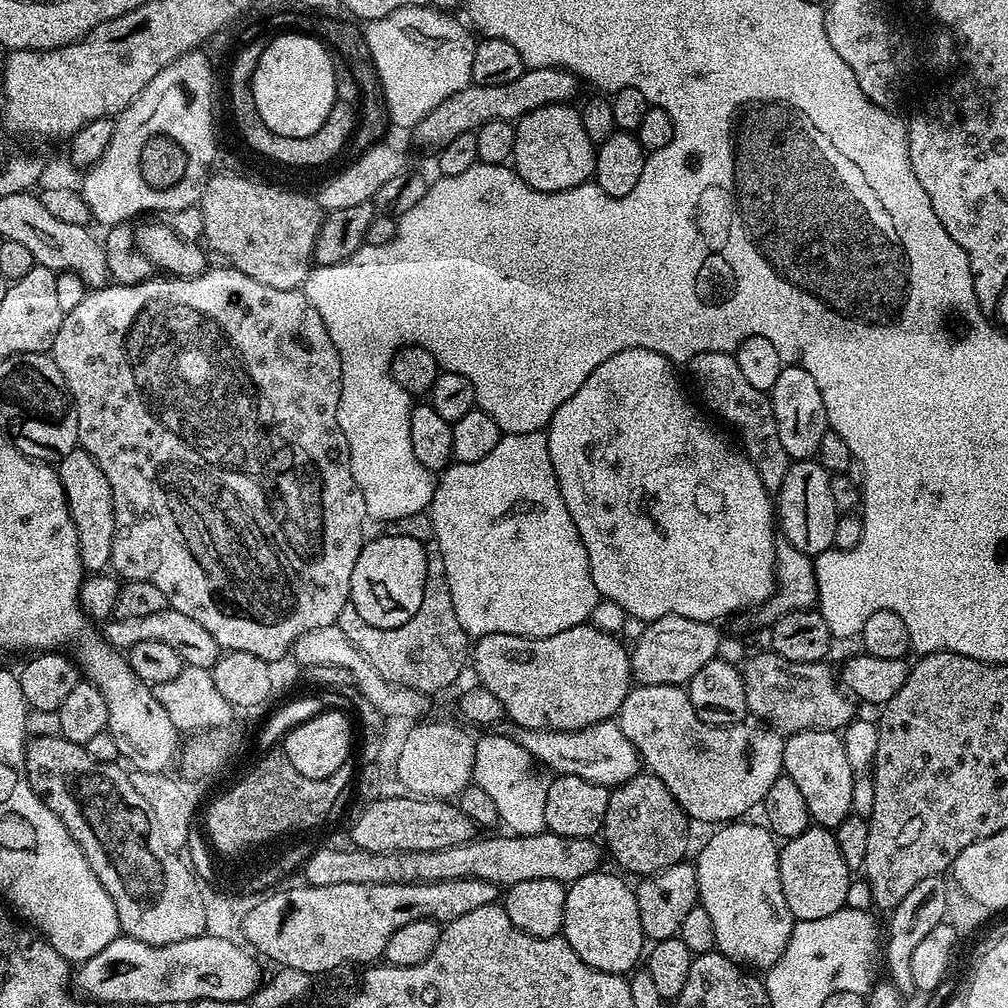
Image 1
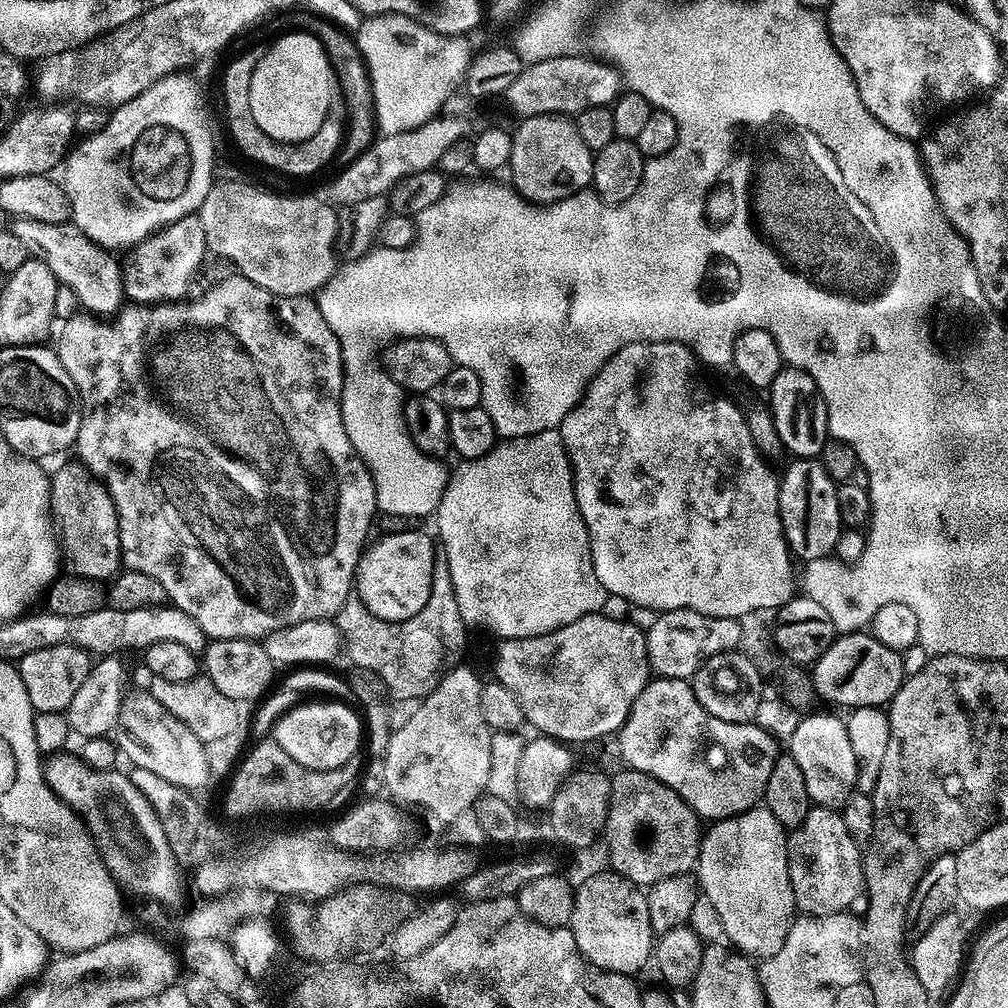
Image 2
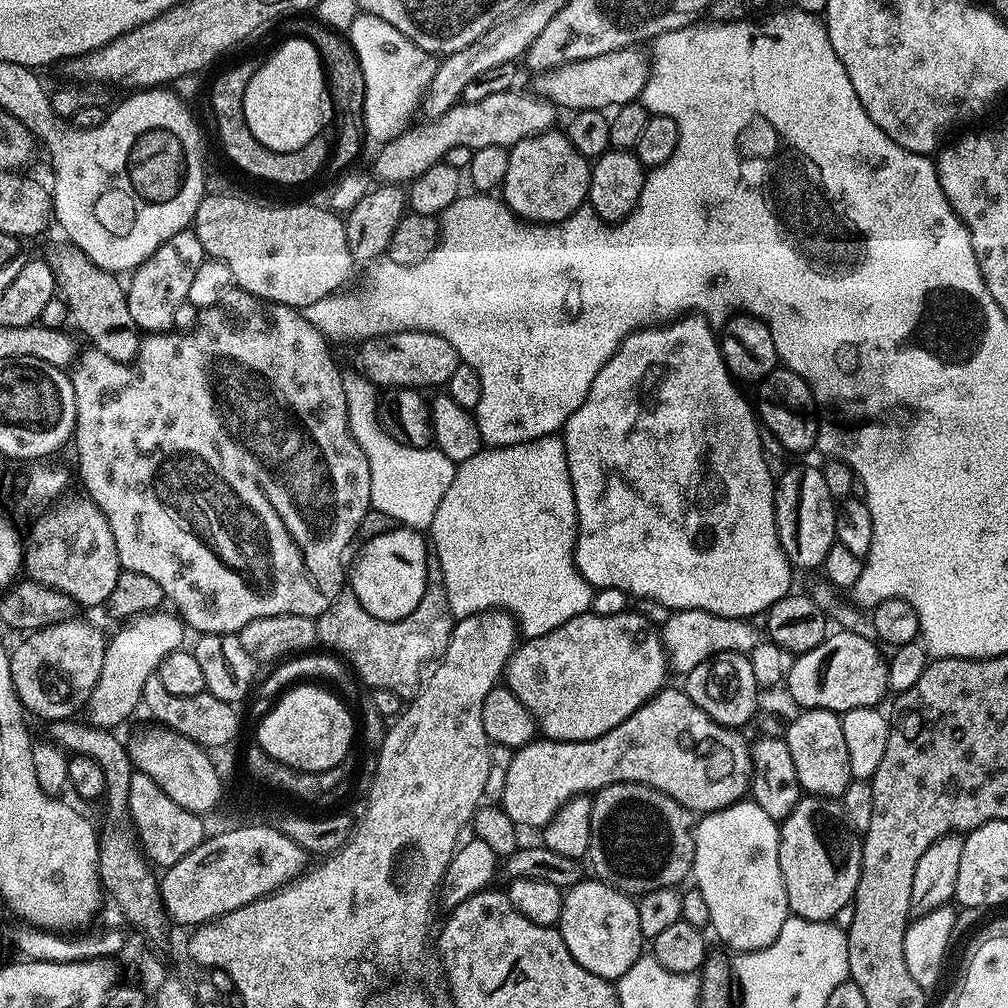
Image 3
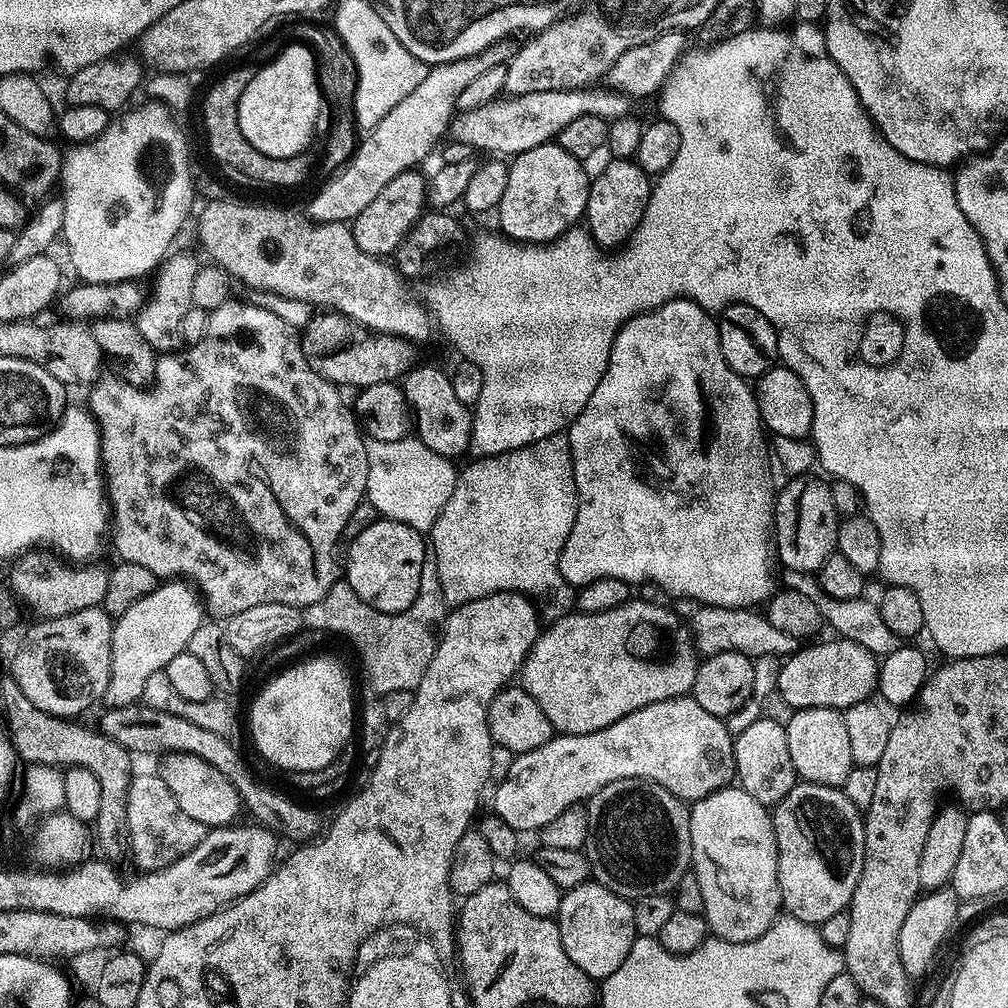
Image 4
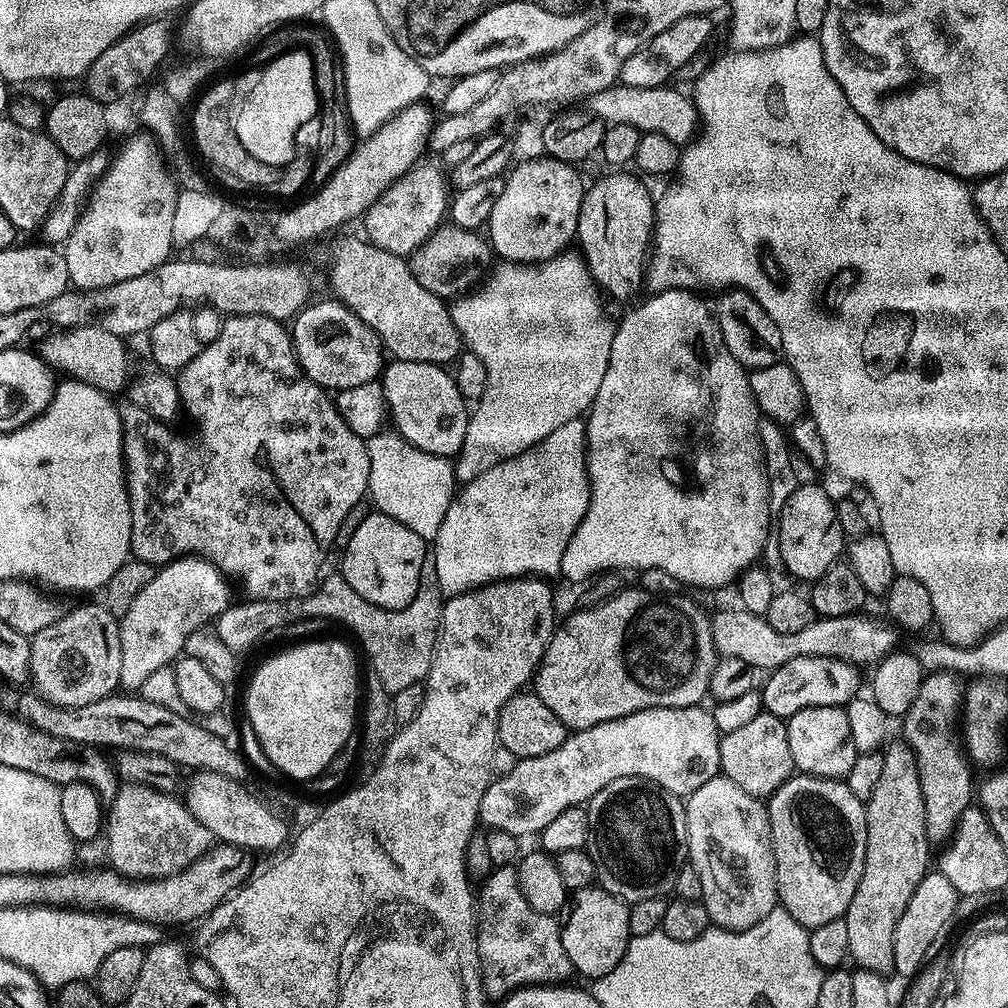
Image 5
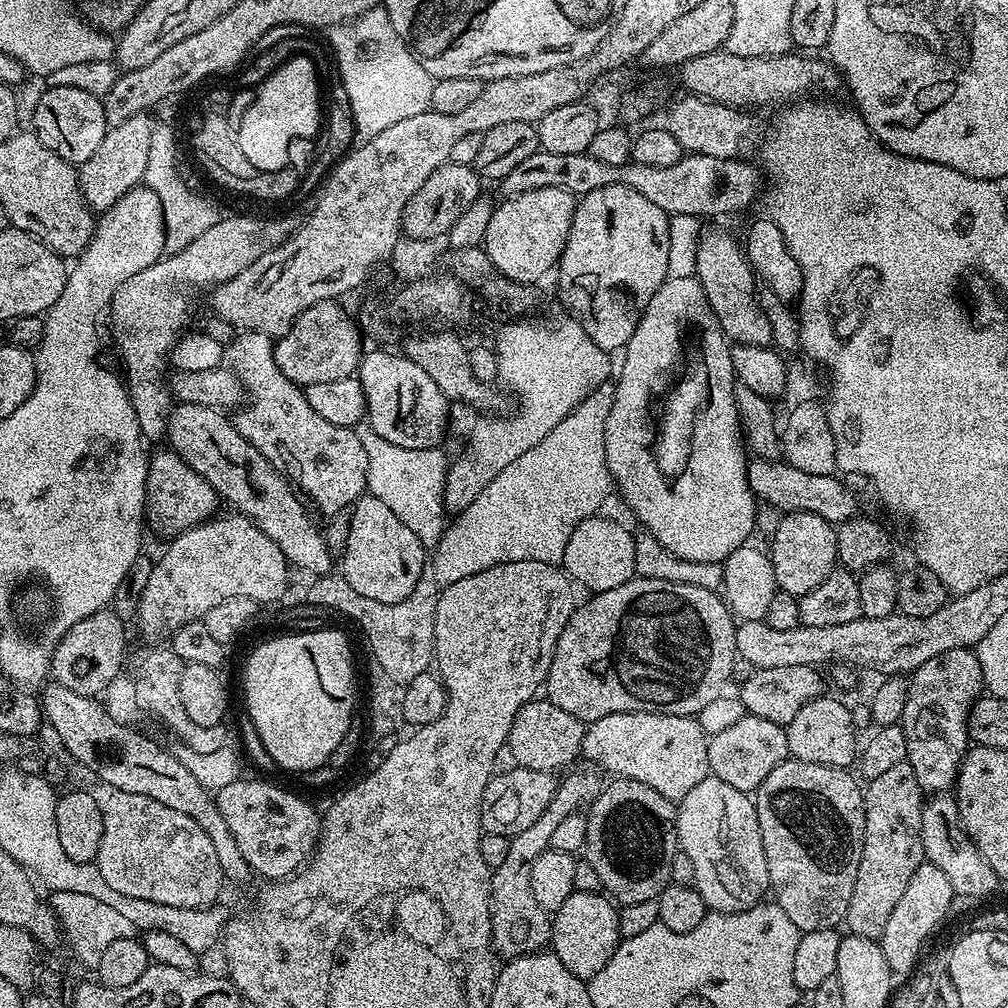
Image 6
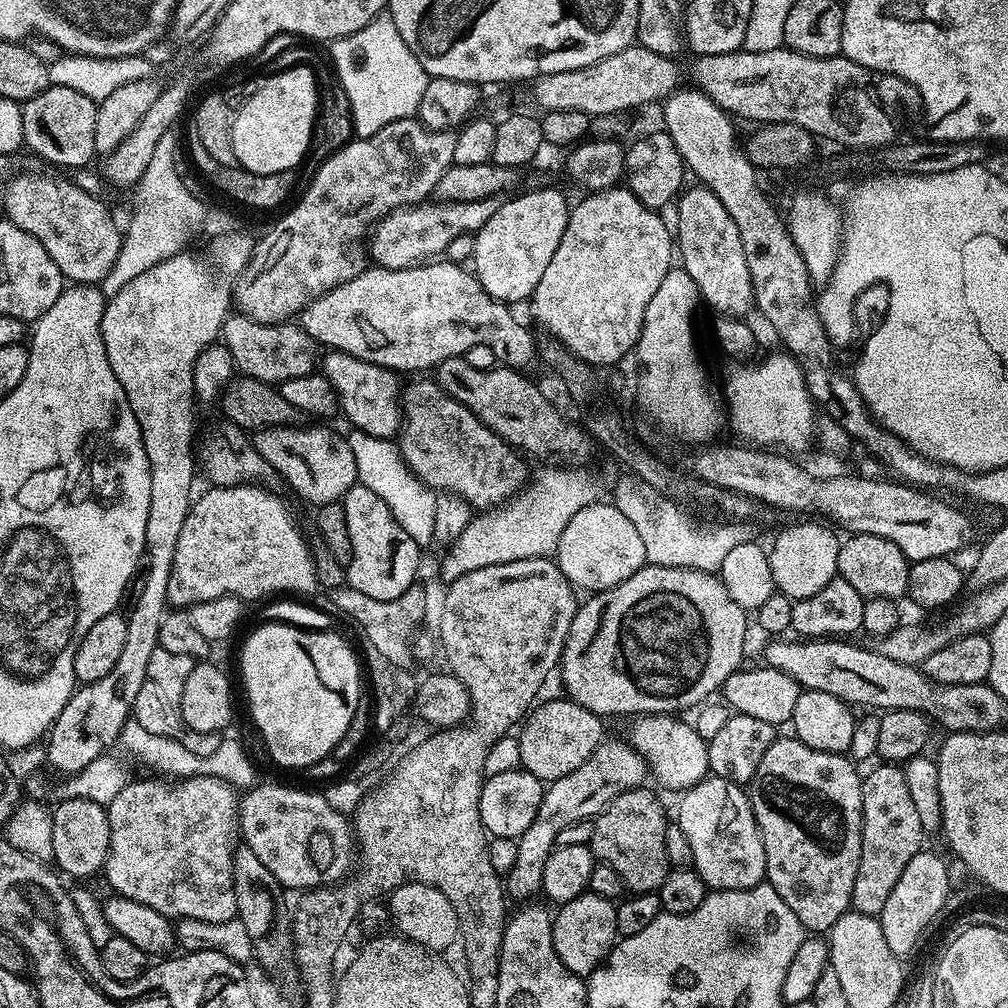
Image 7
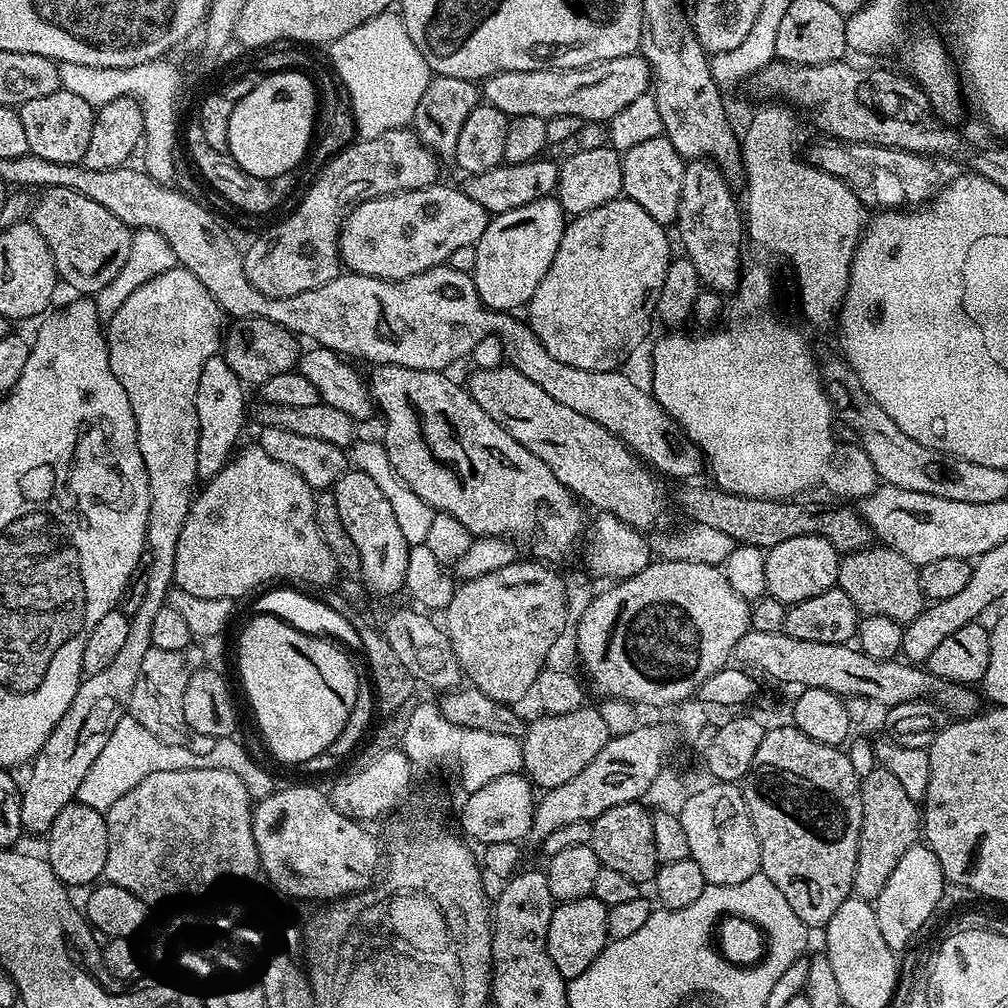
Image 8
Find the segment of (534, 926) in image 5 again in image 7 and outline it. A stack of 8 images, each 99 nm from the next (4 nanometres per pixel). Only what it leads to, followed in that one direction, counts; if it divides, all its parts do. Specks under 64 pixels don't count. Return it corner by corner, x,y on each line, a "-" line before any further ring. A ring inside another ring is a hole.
601,742
594,750
594,754
590,754
590,758
586,758
586,762
582,762
582,766
578,766
578,770
573,770
571,774
566,774
566,778
558,778
551,781
544,788
544,797
536,811
536,820
529,828
520,835
516,840
518,846
518,858
514,861
514,866
510,866
510,870
506,873
506,892
509,897
512,896
516,900
526,900
528,902
531,896
540,896
542,892
542,870
546,870
546,858
550,858
552,849
556,847
556,839
562,830
566,830
566,826
570,826
574,822
582,822
583,820
592,820
599,816
600,812
615,798
618,794
629,792
631,788
641,787
646,780
646,769
644,760
631,748
631,745
625,744
608,744
609,742

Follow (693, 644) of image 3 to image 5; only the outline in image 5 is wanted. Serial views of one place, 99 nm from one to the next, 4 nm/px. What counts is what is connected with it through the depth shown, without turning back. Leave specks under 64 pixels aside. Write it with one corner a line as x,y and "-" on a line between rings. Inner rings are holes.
745,610
737,611
715,613
712,616
716,651
721,657
742,658
742,662
757,670
774,669
790,662
790,658
799,656
834,658
846,664
875,666
898,648
897,629
891,623
888,625
880,620
871,620
865,614
829,620
818,618
813,624
806,626
806,630
798,630
798,634
778,634
778,630
774,630
774,626
770,626
763,615

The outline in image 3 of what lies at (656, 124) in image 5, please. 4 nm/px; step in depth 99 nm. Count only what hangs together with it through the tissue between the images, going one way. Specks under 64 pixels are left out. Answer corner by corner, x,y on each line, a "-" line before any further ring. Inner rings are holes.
509,90
502,94
490,94
490,98
482,98
482,102
458,103
450,110
446,110
446,114
424,122
428,124
412,129
409,127
407,130
401,131
399,135
383,145
384,153
380,156
381,177
379,179
385,184
401,185
403,182
416,180
426,170
430,170
430,166
441,163
446,150
454,150
454,146
466,146
473,150
482,146
502,146
503,148
508,148
513,144
517,144
520,140
536,136
540,132
549,131
555,125
552,123
555,122
556,114
558,114
556,104
539,94
531,96
528,92
516,91

